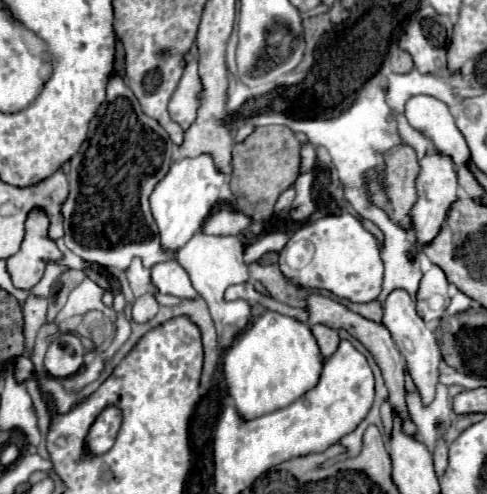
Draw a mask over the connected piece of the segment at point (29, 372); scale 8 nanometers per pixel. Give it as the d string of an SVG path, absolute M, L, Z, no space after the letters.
M19 356L19 358L15 360L15 374L17 374L17 378L21 378L21 380L31 378L31 376L33 376L33 362L31 362L29 358L25 358L25 356Z

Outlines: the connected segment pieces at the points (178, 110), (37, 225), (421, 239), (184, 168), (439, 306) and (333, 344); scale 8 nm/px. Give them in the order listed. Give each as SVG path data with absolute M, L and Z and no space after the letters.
M193 58L185 64L177 90L173 92L173 96L169 100L169 116L183 130L187 130L197 118L201 90L203 90L203 84L201 84L201 78L197 72L197 58Z
M33 210L25 222L25 240L17 254L7 258L7 270L13 284L23 290L31 290L43 276L47 262L61 256L57 244L47 234L49 218L43 210Z
M433 154L433 156L425 156L419 162L421 170L415 178L415 188L417 188L417 202L411 208L411 230L415 232L415 242L419 246L429 244L441 230L443 220L451 208L451 204L459 198L457 196L457 174L453 170L453 162L449 162L449 158L441 158L441 154Z
M209 154L197 158L183 158L175 162L169 174L155 186L151 194L151 210L159 228L161 248L165 252L177 252L185 246L193 234L197 234L209 216L211 208L219 202L219 192L225 184L225 176L215 168L215 162Z
M431 266L421 278L421 286L417 292L417 312L425 322L433 322L443 318L445 308L449 306L449 282L445 272L439 266Z
M325 324L311 326L311 330L313 330L313 336L317 338L317 344L321 348L323 358L329 358L337 350L337 346L339 346L339 334L337 334L337 330L333 330L333 328L325 326Z

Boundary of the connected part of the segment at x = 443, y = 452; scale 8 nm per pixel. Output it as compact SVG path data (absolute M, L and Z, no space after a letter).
M443 438L437 440L433 460L435 460L435 472L437 472L437 476L441 476L445 472L445 466L447 466L447 442Z

